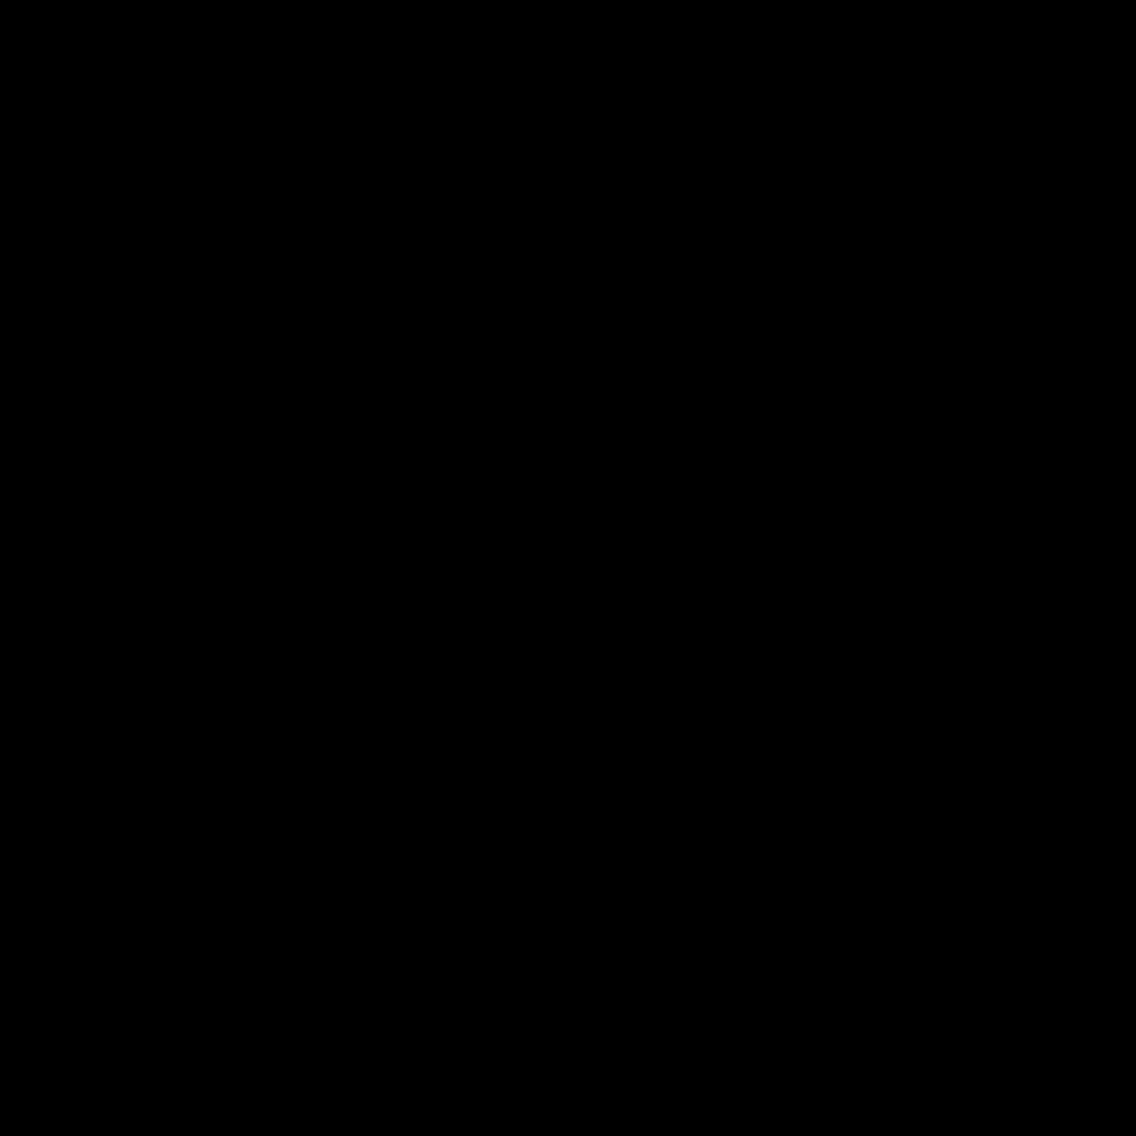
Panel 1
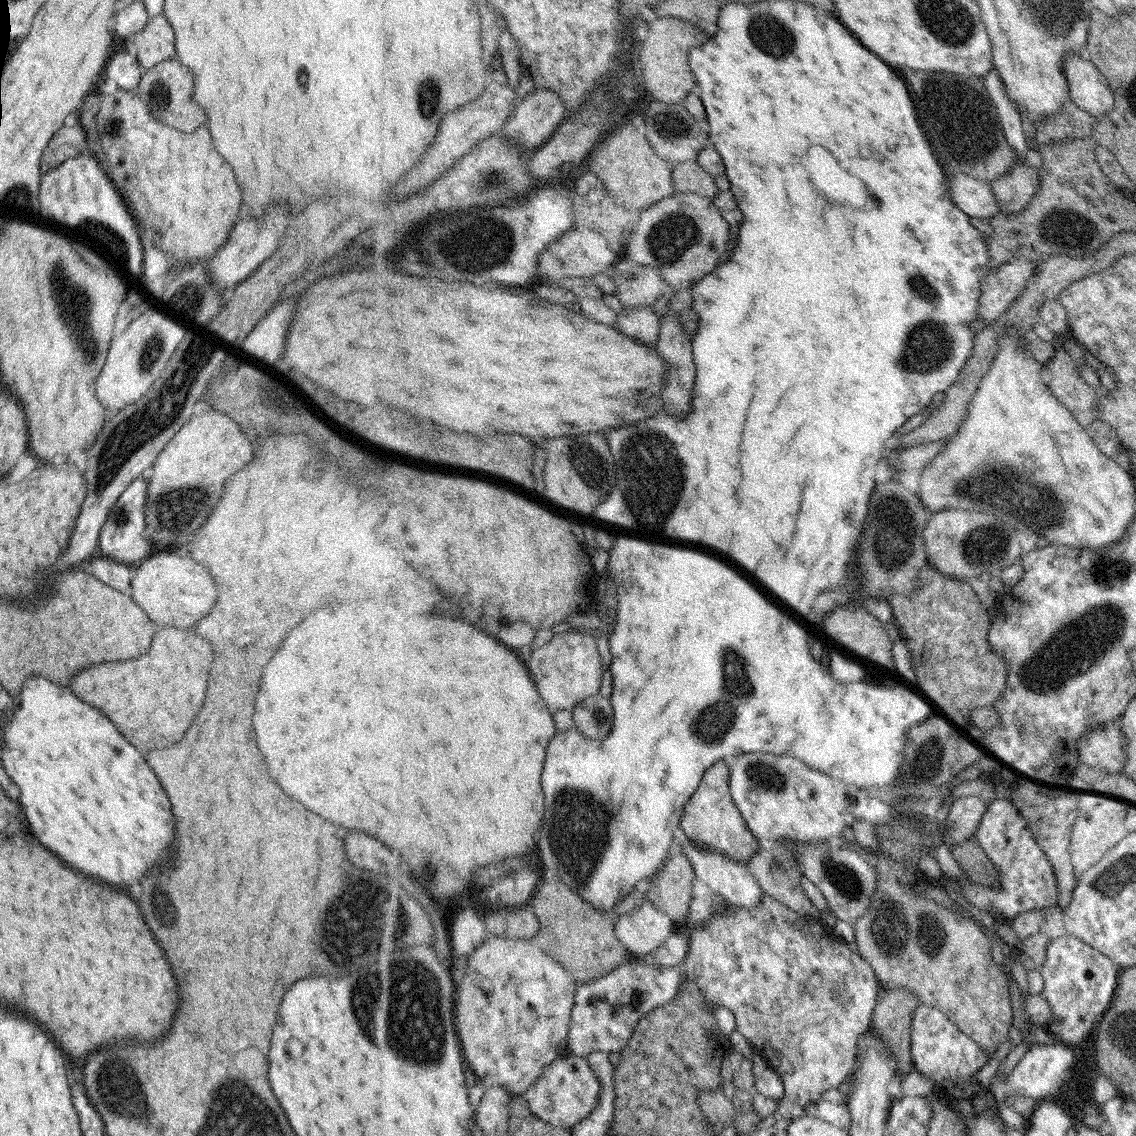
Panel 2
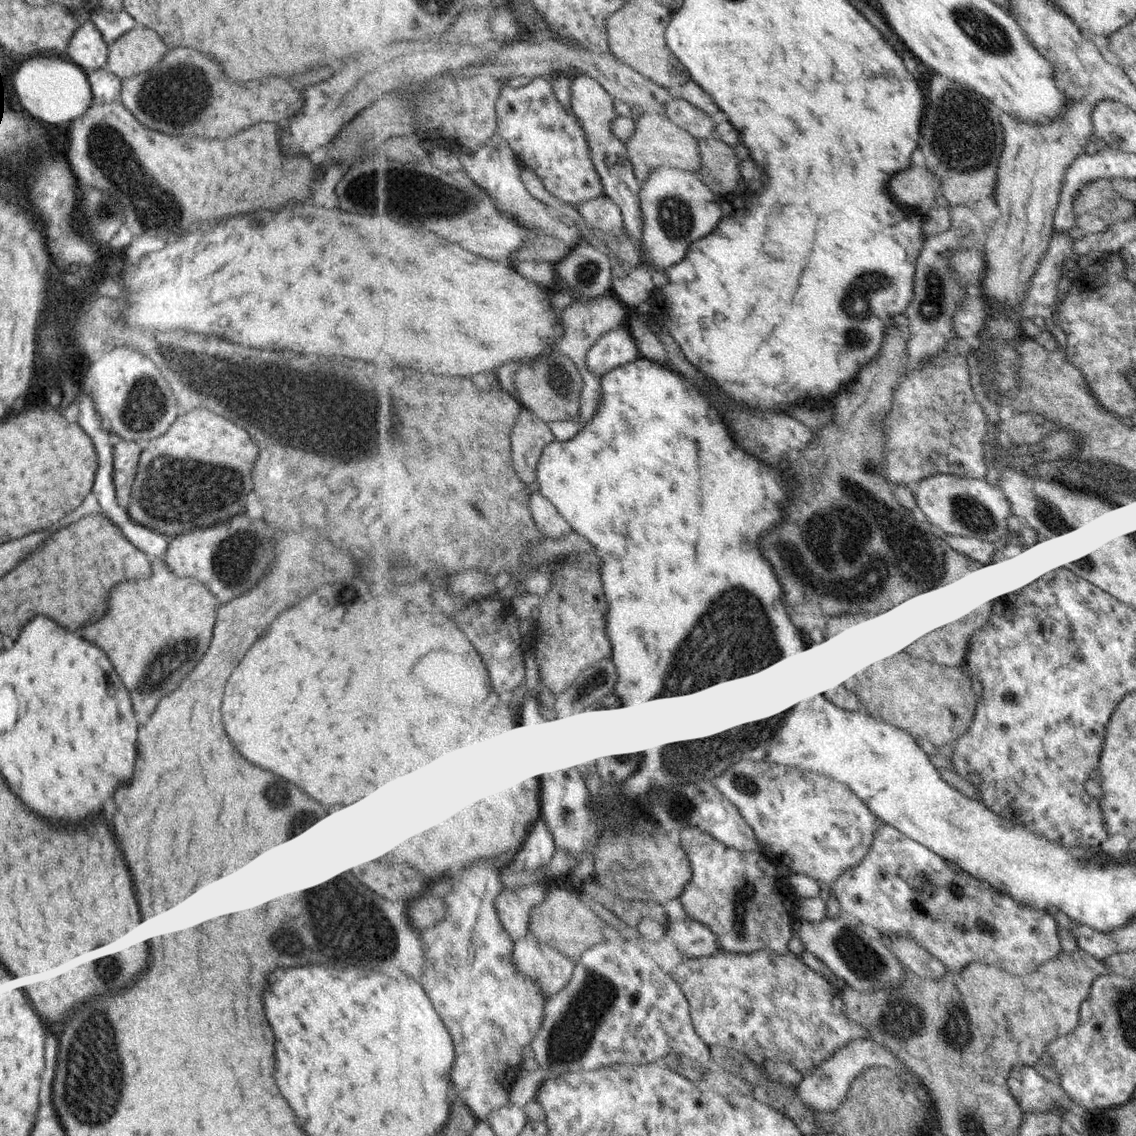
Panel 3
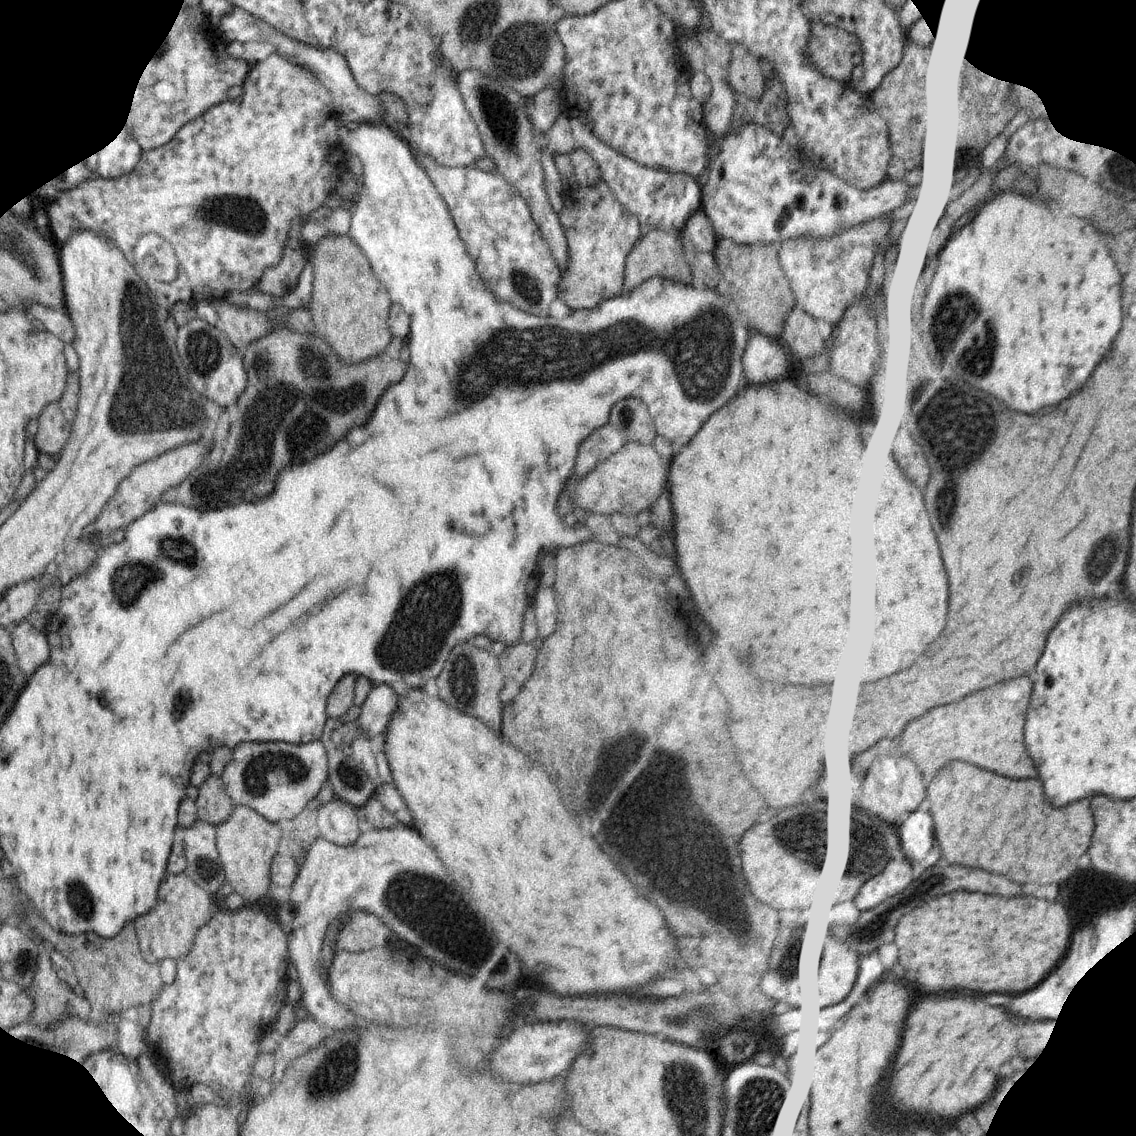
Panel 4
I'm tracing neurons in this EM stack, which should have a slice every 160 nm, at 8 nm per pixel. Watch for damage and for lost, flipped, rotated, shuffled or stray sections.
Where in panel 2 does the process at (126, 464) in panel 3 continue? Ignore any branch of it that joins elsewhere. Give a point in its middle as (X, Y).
(122, 540)

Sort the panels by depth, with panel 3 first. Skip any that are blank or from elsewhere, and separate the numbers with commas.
3, 4, 2

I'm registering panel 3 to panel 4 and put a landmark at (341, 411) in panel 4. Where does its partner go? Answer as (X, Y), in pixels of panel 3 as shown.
(828, 546)

